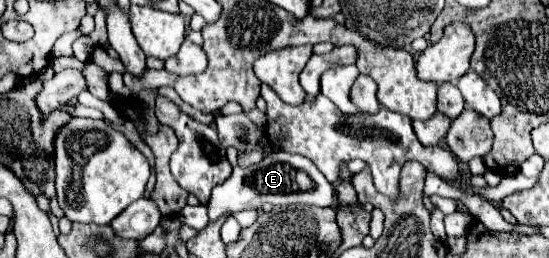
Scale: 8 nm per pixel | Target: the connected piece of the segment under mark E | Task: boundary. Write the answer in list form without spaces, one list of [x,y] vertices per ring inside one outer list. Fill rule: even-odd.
[[[272,151],[268,153],[260,163],[252,167],[234,167],[232,177],[216,185],[208,203],[208,217],[210,221],[216,221],[224,213],[238,213],[244,209],[260,209],[266,203],[270,205],[308,205],[308,207],[334,207],[334,187],[326,177],[318,171],[318,167],[302,157],[302,155],[292,155],[286,151]],[[306,171],[314,183],[312,191],[302,191],[300,185],[296,183],[296,173]]]

